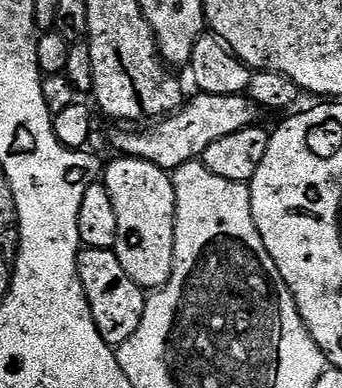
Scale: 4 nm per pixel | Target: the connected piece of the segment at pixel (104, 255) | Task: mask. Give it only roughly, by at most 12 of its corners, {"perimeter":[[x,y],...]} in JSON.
{"perimeter":[[84,248],[78,276],[102,340],[142,324],[146,292],[115,249]]}

